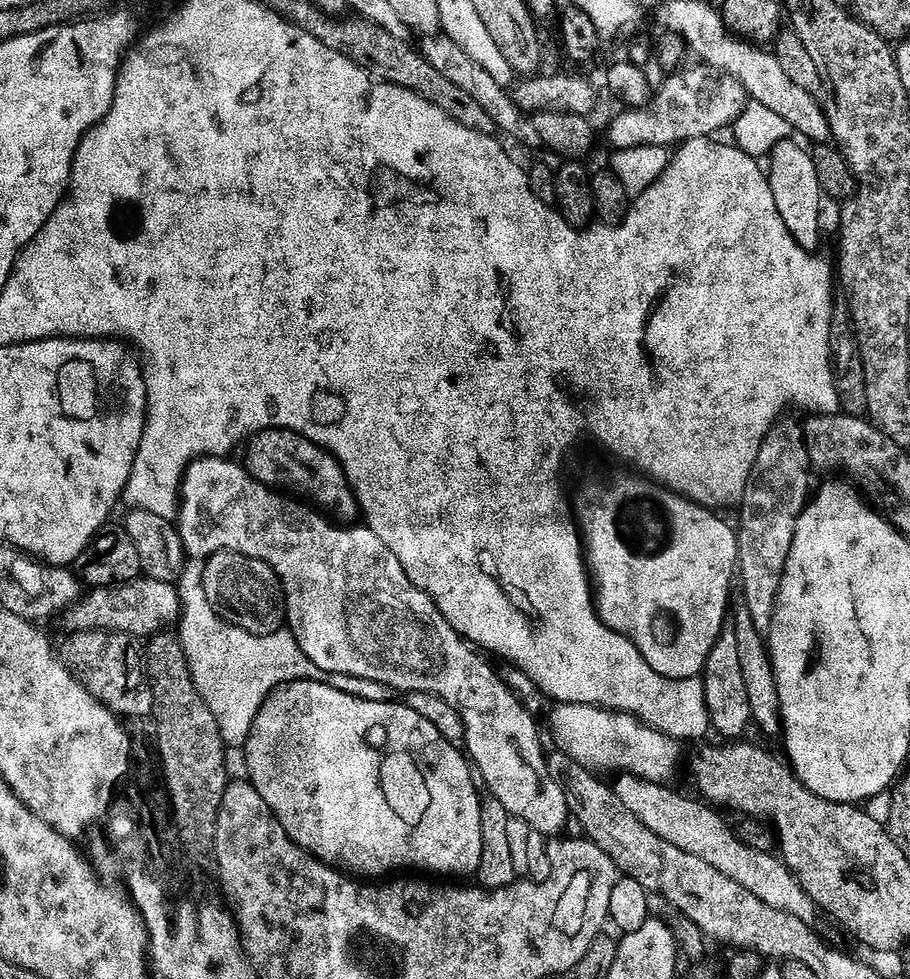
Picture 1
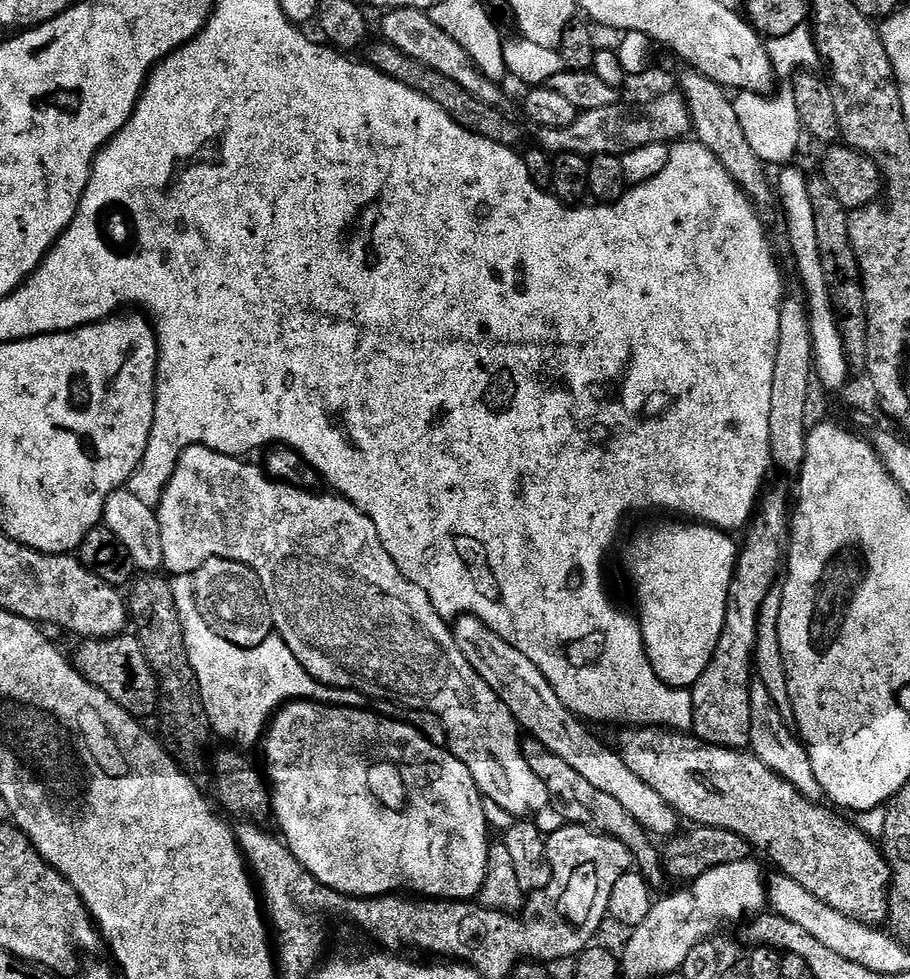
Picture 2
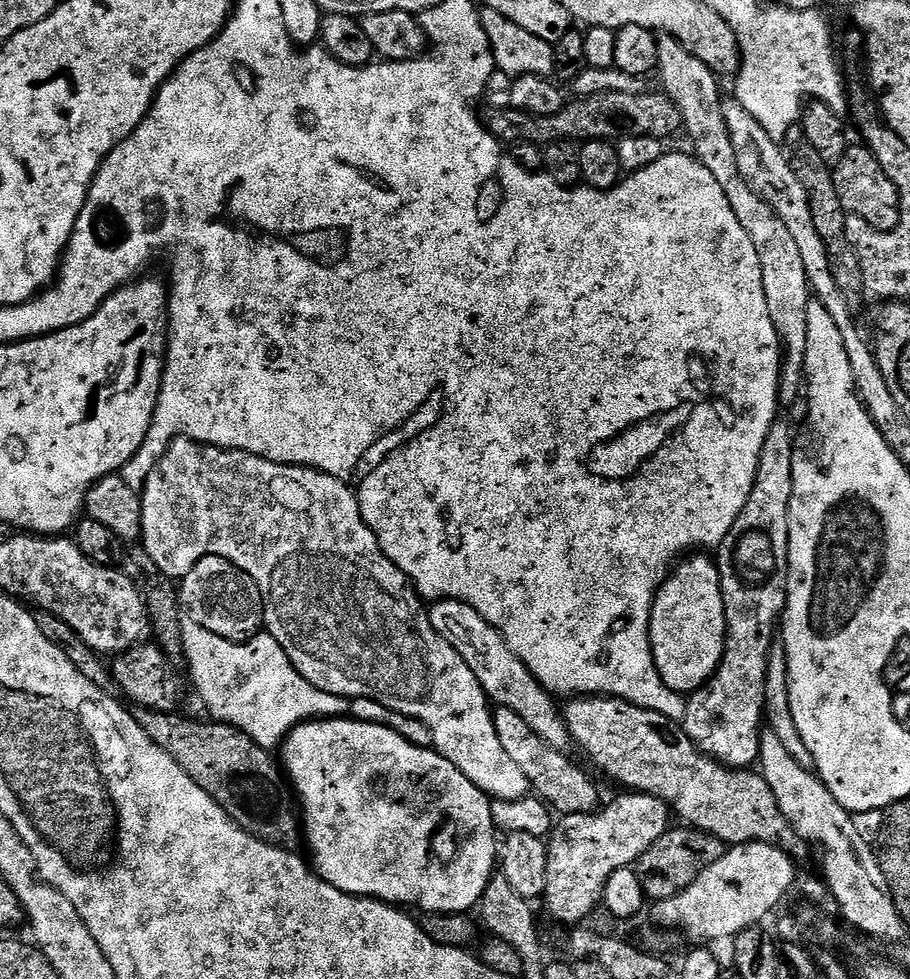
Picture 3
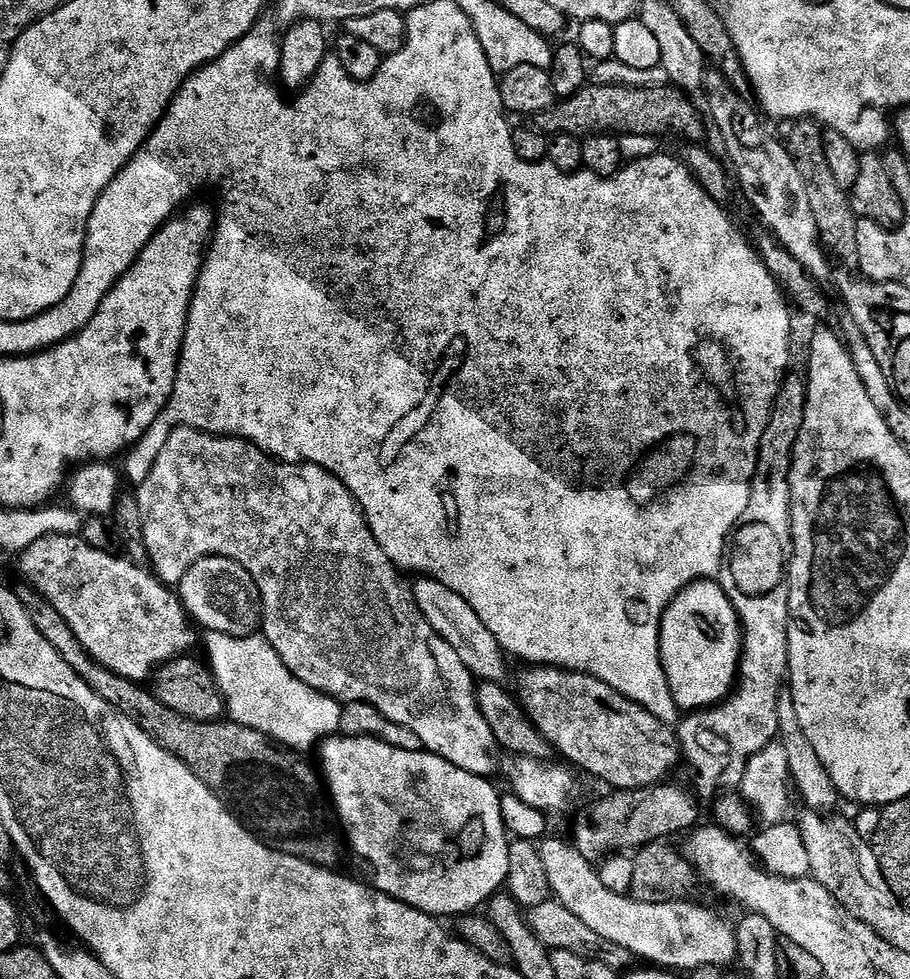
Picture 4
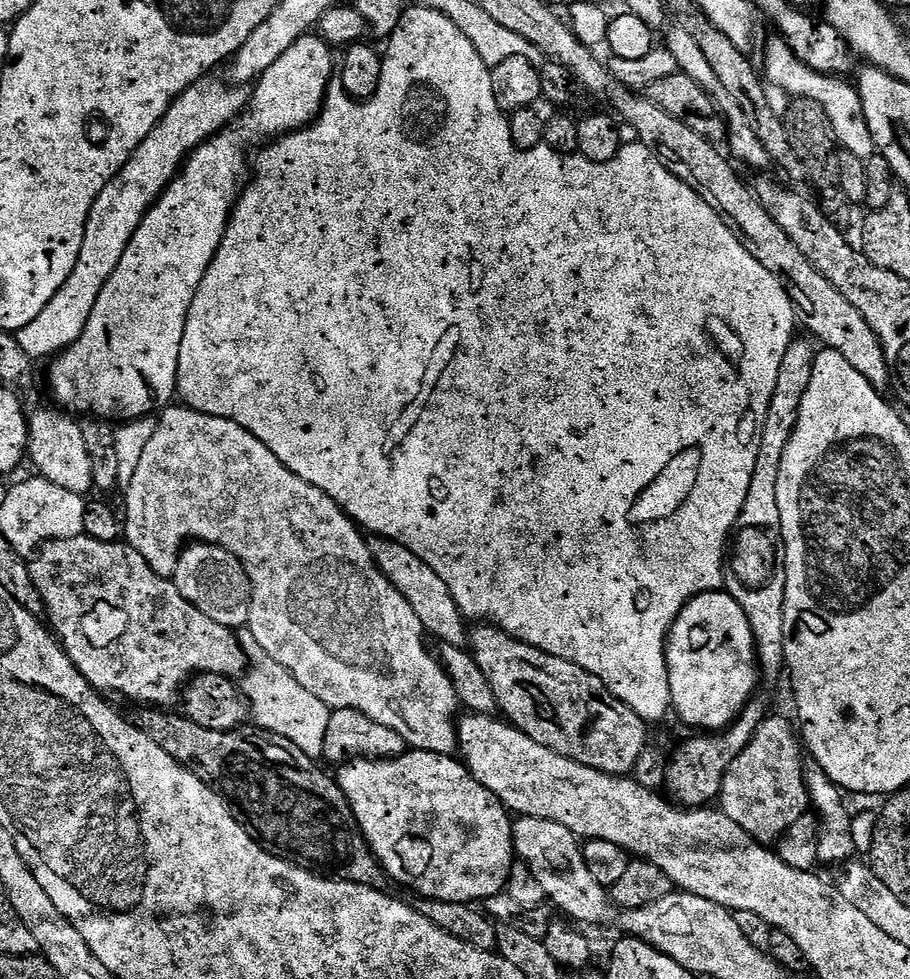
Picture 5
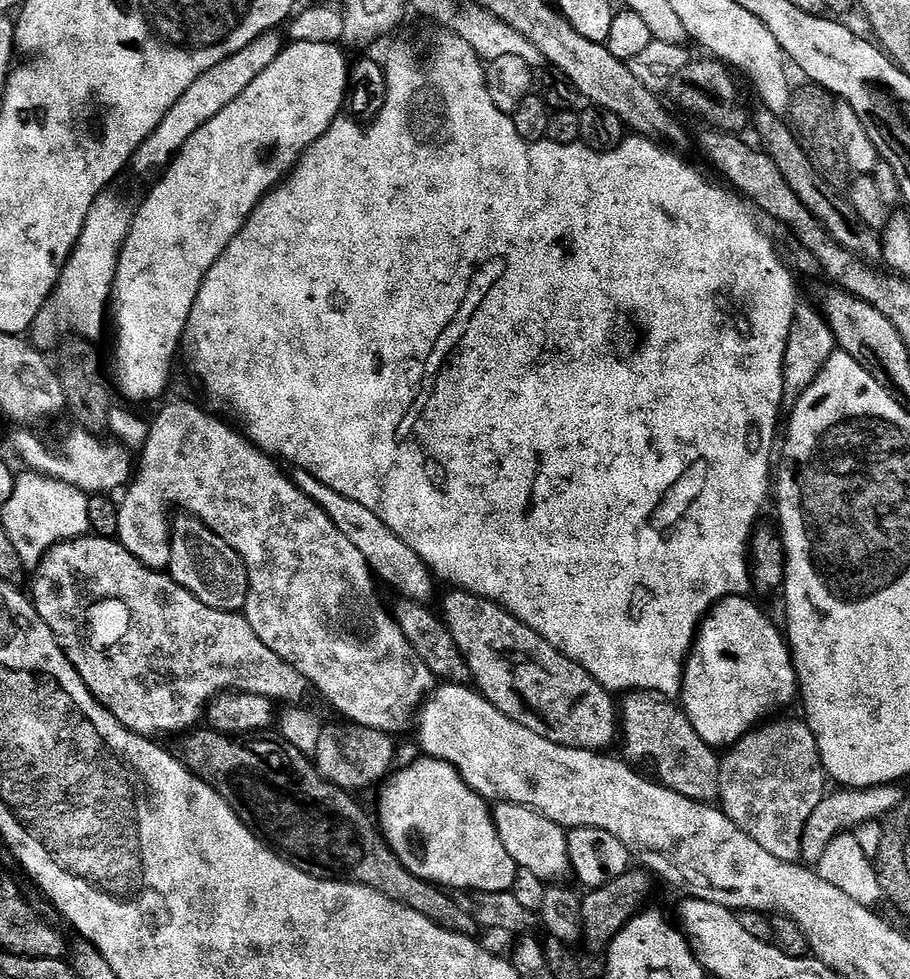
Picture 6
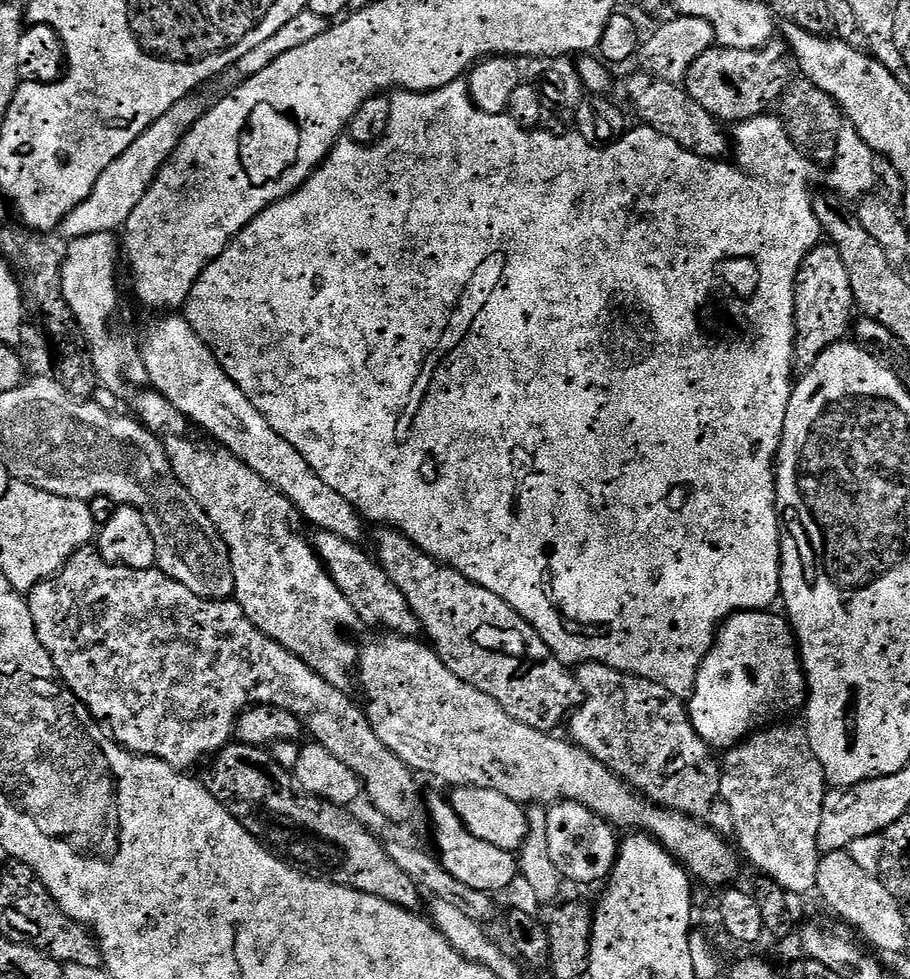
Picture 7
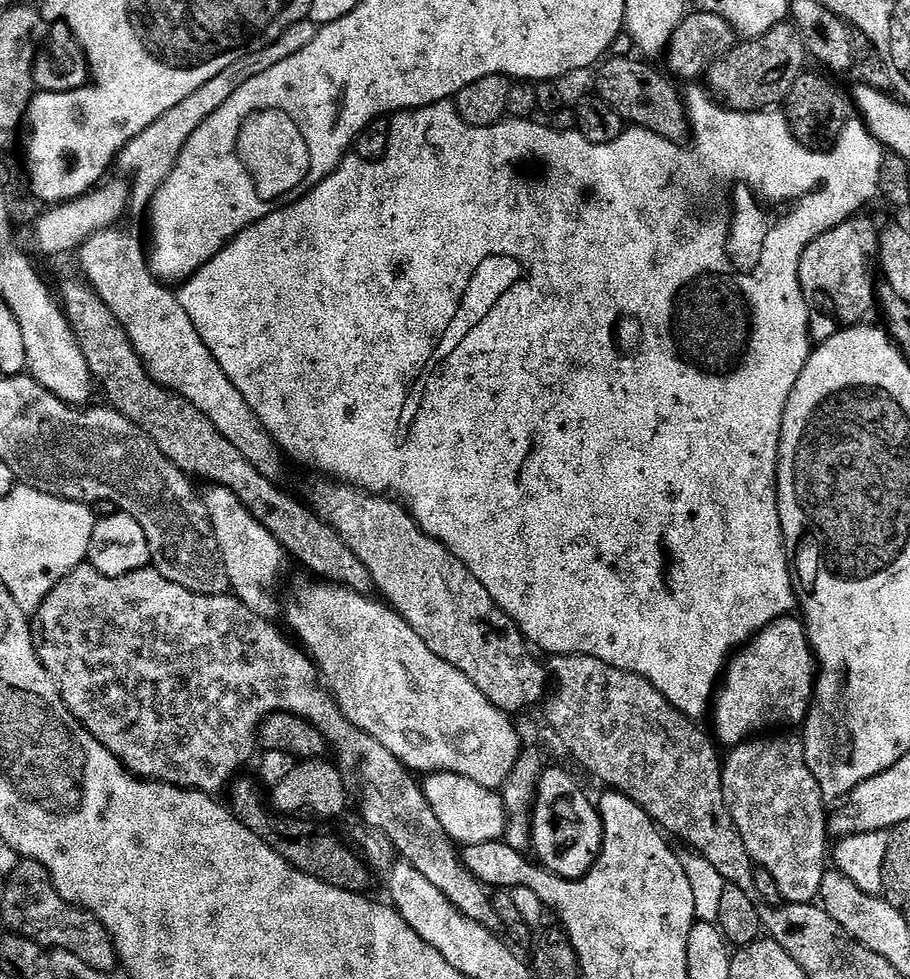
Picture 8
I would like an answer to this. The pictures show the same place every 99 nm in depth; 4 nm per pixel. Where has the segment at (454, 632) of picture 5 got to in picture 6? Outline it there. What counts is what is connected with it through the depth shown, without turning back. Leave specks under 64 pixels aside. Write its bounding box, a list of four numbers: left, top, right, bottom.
[298,474,434,602]

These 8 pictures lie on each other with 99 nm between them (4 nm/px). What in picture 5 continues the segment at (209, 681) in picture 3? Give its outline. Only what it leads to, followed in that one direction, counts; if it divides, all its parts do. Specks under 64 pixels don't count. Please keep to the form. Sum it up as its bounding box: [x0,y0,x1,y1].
[239,631,330,762]

